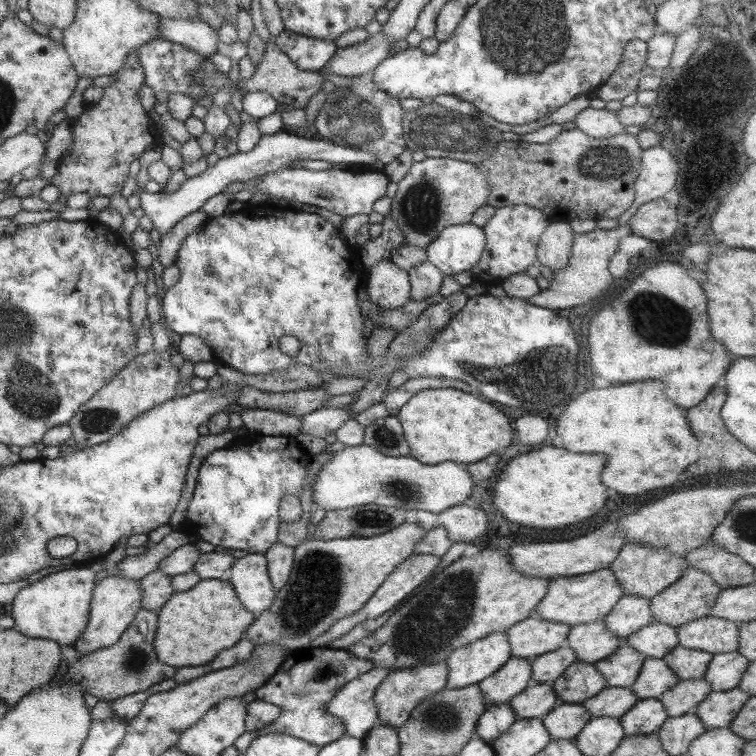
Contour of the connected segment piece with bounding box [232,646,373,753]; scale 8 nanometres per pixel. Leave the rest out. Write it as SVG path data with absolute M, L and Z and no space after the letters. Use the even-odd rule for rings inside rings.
M309 646L307 649L297 649L286 654L284 661L273 675L254 690L255 699L281 708L281 714L263 728L251 732L245 731L233 741L232 745L239 753L243 753L255 737L267 733L291 735L318 747L341 738L345 735L345 727L337 717L327 712L325 704L329 702L329 698L333 698L337 690L341 690L341 686L371 669L373 669L371 661L357 658L345 649Z

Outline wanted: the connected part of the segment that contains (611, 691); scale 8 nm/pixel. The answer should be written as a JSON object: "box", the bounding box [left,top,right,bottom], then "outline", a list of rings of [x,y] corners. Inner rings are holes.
{"box":[580,687,638,719],"outline":[[[605,687],[597,694],[585,699],[580,705],[592,717],[611,717],[619,719],[638,698],[629,688]]]}

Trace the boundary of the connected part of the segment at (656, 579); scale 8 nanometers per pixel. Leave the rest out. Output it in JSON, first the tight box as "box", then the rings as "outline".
{"box":[608,542,687,599],"outline":[[[625,542],[619,549],[617,556],[613,558],[613,562],[608,566],[615,575],[617,583],[621,585],[623,594],[637,595],[647,599],[673,584],[687,567],[684,556],[673,555],[666,549],[645,547],[645,545],[641,545],[641,542]]]}

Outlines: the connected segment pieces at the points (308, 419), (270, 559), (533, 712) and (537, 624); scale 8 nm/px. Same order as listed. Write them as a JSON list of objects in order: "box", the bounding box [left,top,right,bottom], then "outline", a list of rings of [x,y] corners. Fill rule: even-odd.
[{"box":[299,406,354,438],"outline":[[[348,406],[322,407],[300,417],[299,433],[313,436],[313,438],[325,438],[347,420],[353,420],[354,414],[348,410]]]},{"box":[264,543,294,590],"outline":[[[275,543],[264,552],[267,562],[267,574],[273,586],[273,590],[283,589],[293,564],[294,548],[282,543]]]},{"box":[508,682,558,721],"outline":[[[531,682],[523,691],[513,695],[508,703],[515,713],[515,718],[542,721],[558,704],[558,700],[551,684]]]},{"box":[506,616,570,661],"outline":[[[529,616],[506,630],[511,657],[528,661],[564,645],[570,627]]]}]

